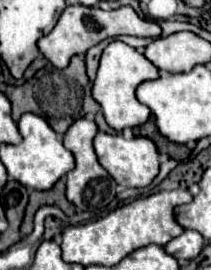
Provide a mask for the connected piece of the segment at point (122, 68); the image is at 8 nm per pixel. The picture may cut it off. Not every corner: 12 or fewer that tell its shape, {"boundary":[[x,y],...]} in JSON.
{"boundary":[[115,40],[103,50],[93,98],[111,128],[135,128],[151,110],[135,98],[159,78],[143,54]]}

